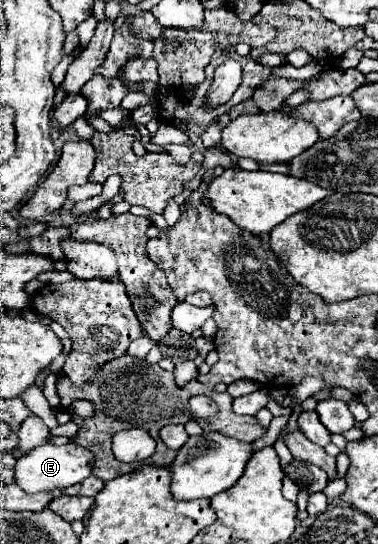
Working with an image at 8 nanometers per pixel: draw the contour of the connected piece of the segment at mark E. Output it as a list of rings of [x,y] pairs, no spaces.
[[[44,444],[38,446],[36,450],[24,454],[16,462],[16,484],[24,492],[42,492],[42,490],[56,490],[64,486],[72,486],[82,482],[92,474],[94,466],[94,454],[78,444],[66,444],[66,446],[54,446],[54,444]]]

